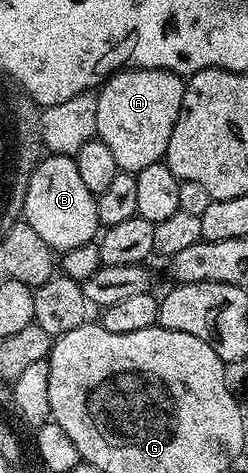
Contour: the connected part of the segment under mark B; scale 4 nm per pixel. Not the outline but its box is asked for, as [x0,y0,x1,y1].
[23,153,98,253]

